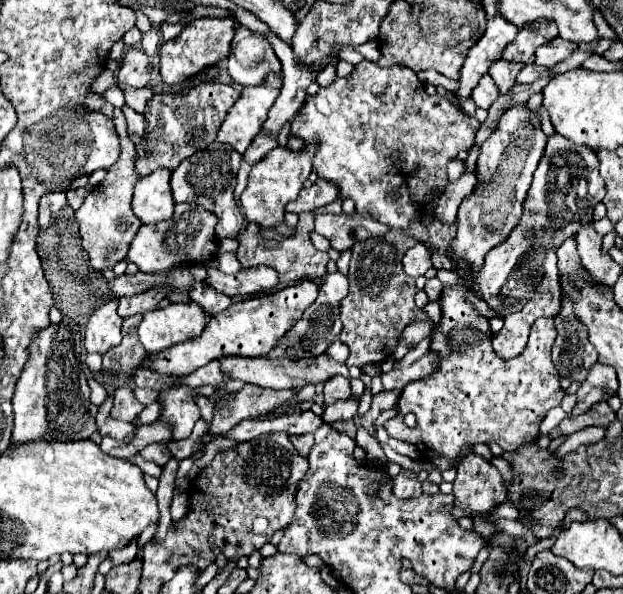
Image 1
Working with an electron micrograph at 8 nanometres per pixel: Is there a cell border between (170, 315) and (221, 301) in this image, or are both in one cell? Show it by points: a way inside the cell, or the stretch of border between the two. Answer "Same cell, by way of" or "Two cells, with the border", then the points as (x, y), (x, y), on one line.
Two cells, with the border (192, 301), (199, 303), (199, 306), (201, 306), (201, 308), (206, 312), (206, 316)

